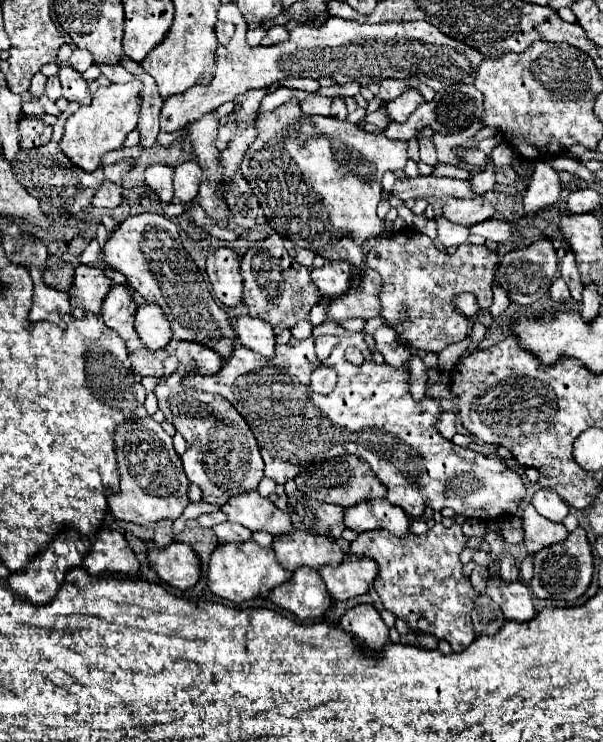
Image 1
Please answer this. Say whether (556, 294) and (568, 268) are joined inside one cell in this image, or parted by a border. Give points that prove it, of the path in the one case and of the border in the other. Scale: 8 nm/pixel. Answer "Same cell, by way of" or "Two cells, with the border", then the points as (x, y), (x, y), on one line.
Two cells, with the border (559, 275), (565, 280), (565, 283), (567, 283), (572, 297), (572, 301)

